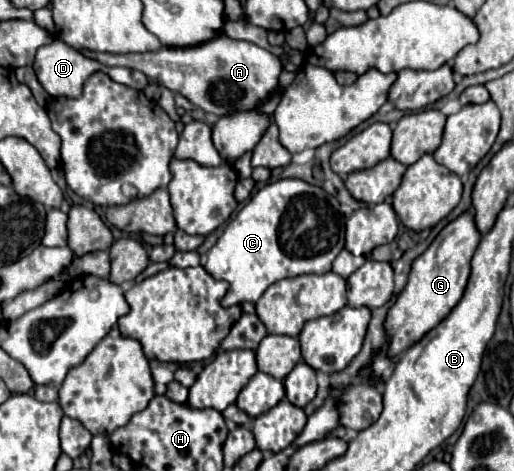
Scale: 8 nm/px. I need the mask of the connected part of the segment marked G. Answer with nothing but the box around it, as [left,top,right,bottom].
[386,210,482,356]

